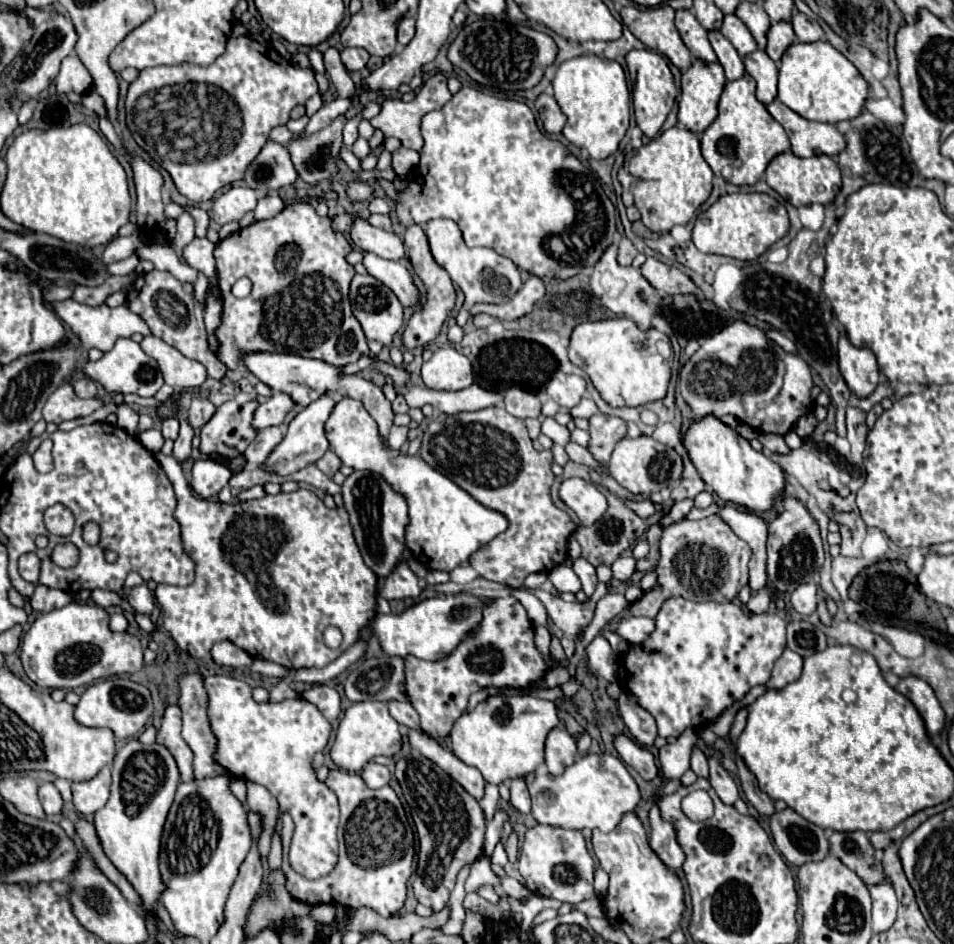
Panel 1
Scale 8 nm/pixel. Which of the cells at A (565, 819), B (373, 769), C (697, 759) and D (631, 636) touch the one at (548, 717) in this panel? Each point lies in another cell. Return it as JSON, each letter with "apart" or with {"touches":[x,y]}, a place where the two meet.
{"A":{"touches":[534,772]},"B":"apart","C":"apart","D":"apart"}

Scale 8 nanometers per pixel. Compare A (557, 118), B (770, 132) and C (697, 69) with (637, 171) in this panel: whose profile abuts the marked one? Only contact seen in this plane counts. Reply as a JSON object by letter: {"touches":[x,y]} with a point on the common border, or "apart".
{"A":"apart","B":{"touches":[705,159]},"C":{"touches":[688,129]}}

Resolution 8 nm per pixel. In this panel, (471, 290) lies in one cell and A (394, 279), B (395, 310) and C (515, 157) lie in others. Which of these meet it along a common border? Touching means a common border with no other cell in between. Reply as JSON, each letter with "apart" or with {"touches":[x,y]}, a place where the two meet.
{"A":"apart","B":"apart","C":{"touches":[475,246]}}

